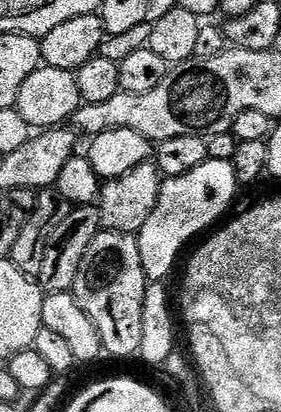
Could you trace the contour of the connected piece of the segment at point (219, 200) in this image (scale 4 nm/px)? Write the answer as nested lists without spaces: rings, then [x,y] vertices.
[[[207,158],[183,176],[164,178],[157,205],[153,213],[149,213],[149,221],[145,221],[137,236],[141,249],[141,265],[145,269],[148,280],[166,280],[168,278],[166,275],[170,273],[175,258],[182,253],[183,246],[194,235],[202,236],[208,229],[214,228],[224,218],[222,215],[230,209],[231,202],[234,201],[235,194],[239,190],[241,184],[238,173],[229,160]]]

